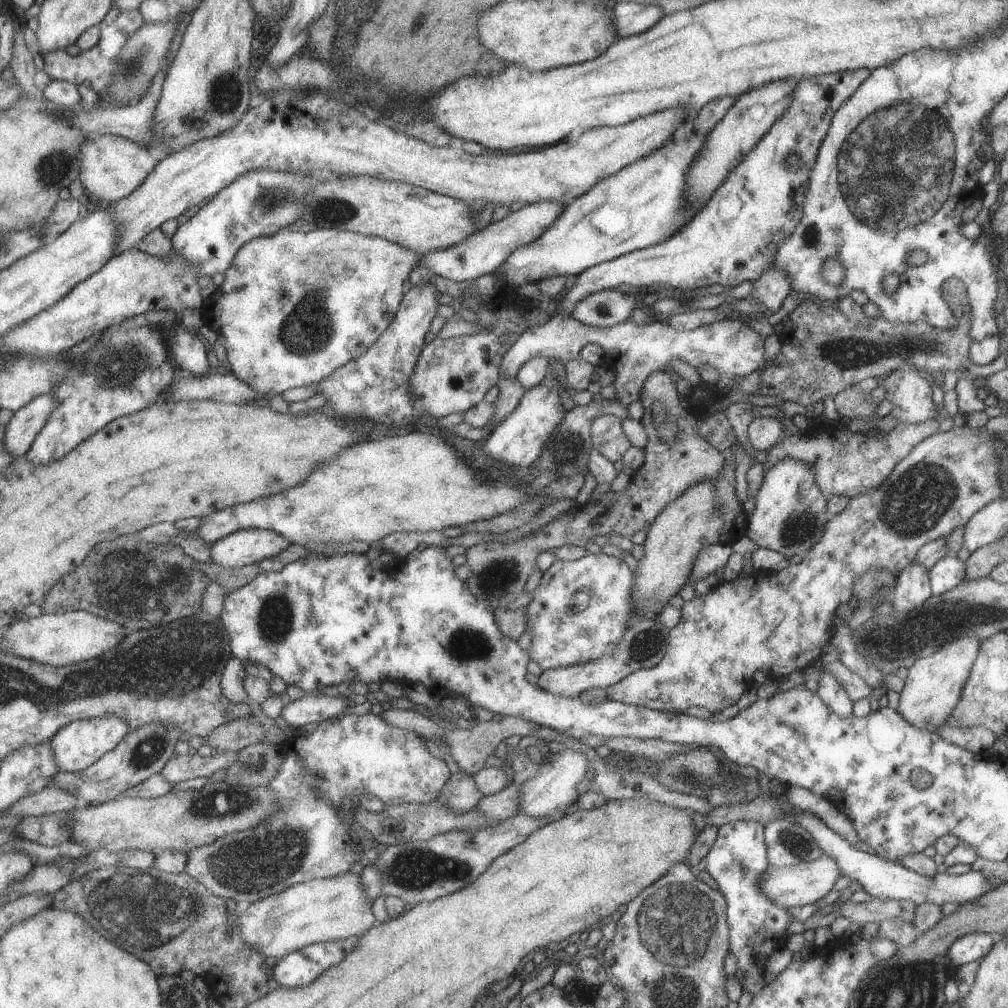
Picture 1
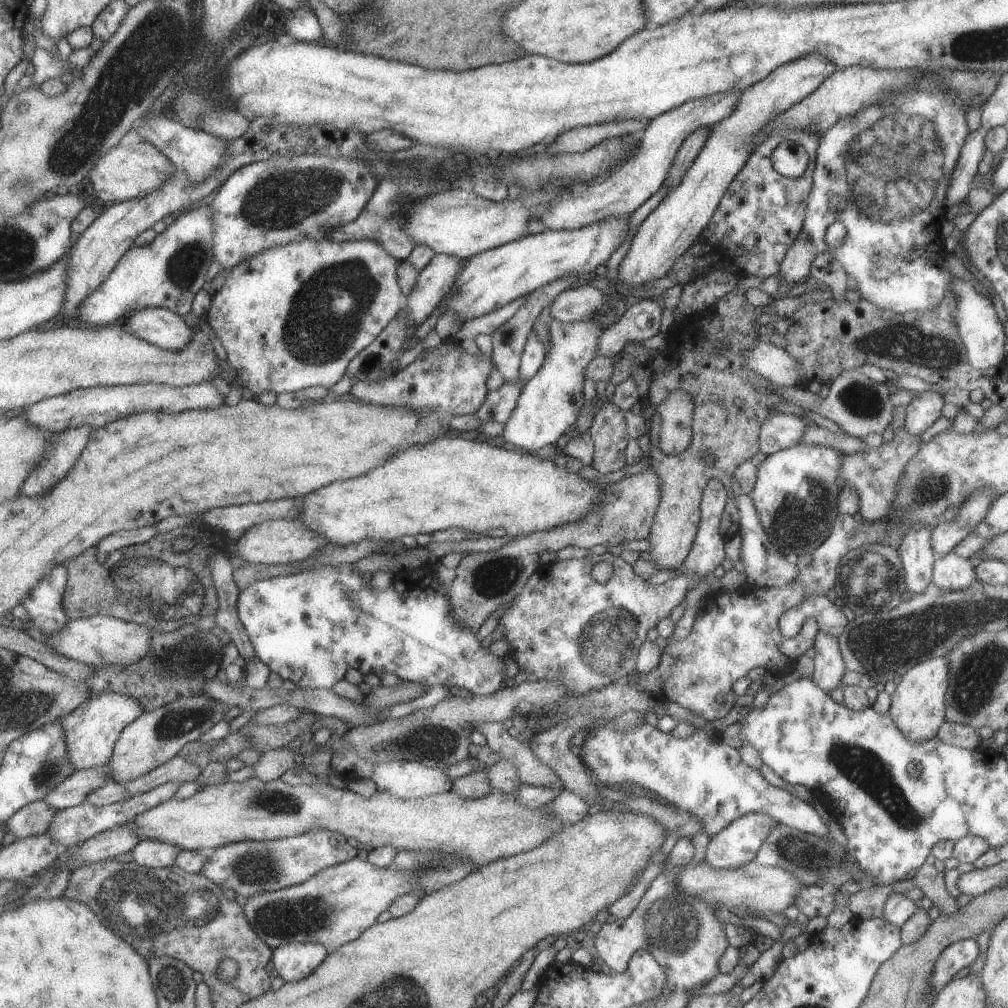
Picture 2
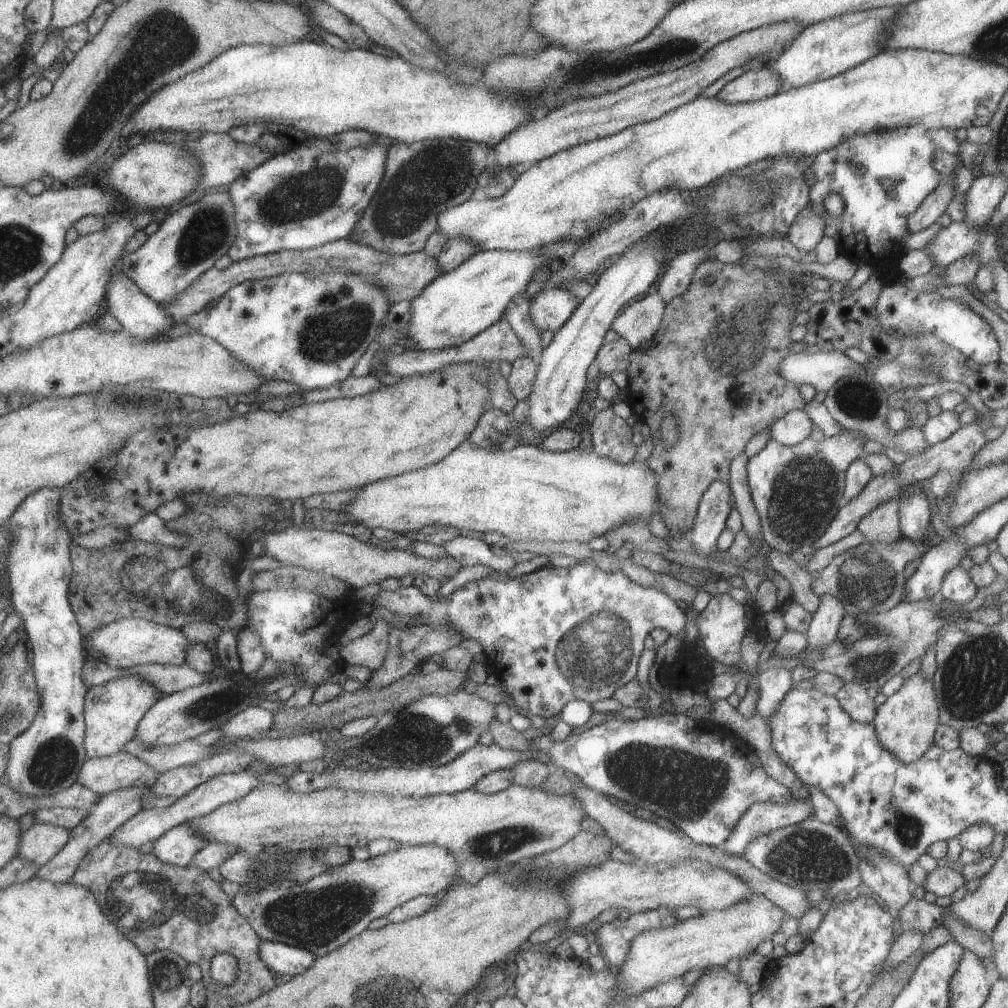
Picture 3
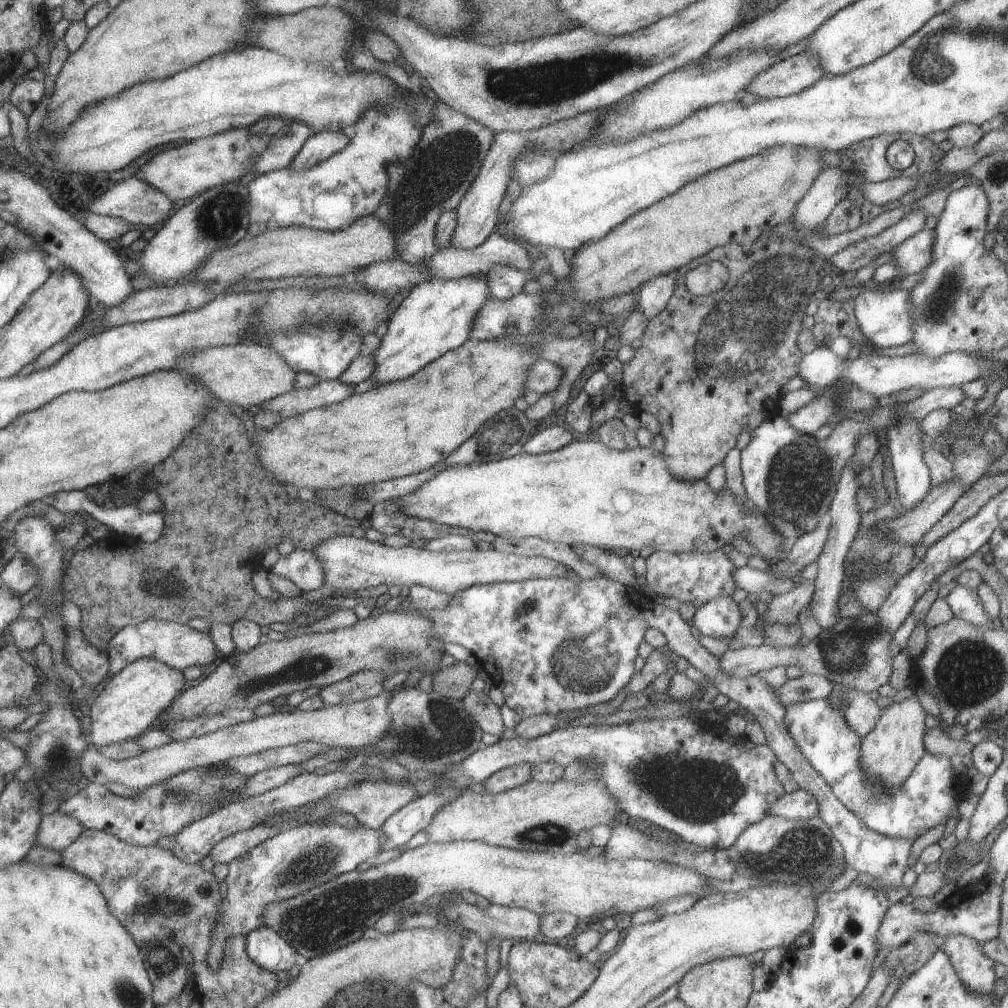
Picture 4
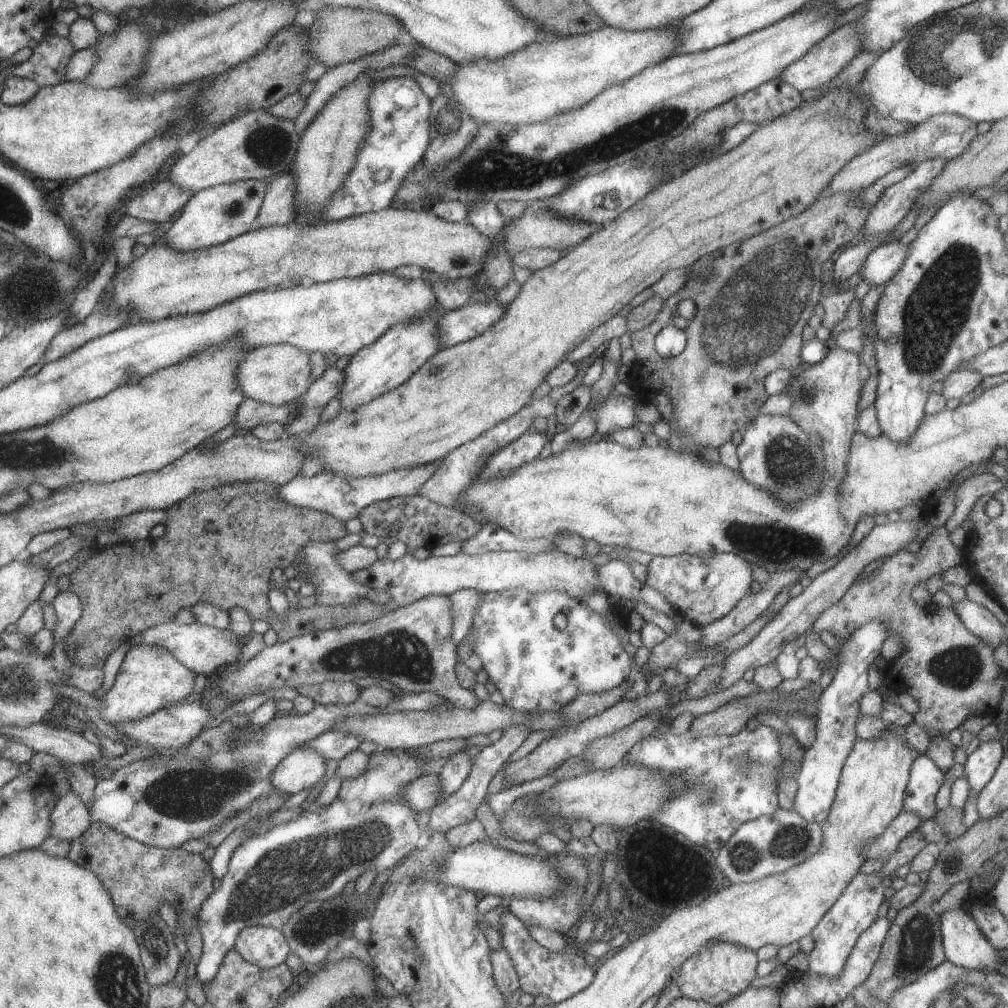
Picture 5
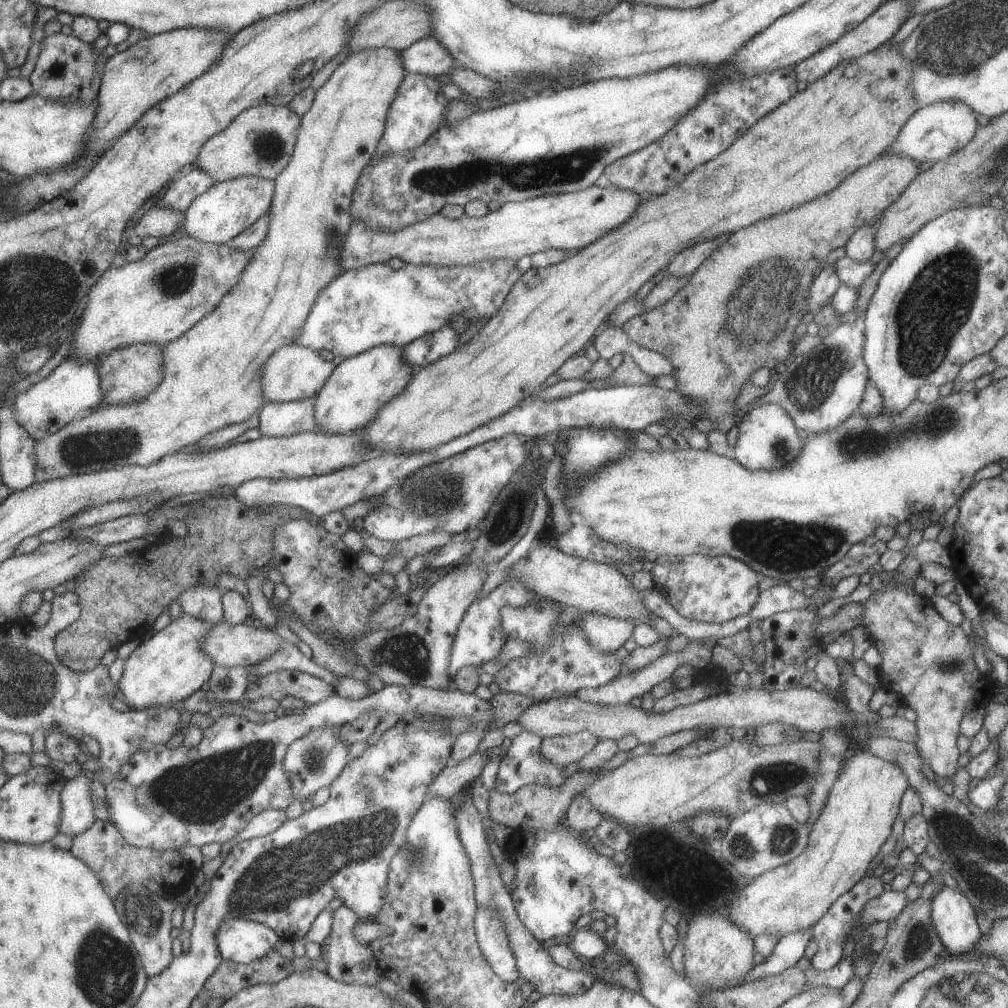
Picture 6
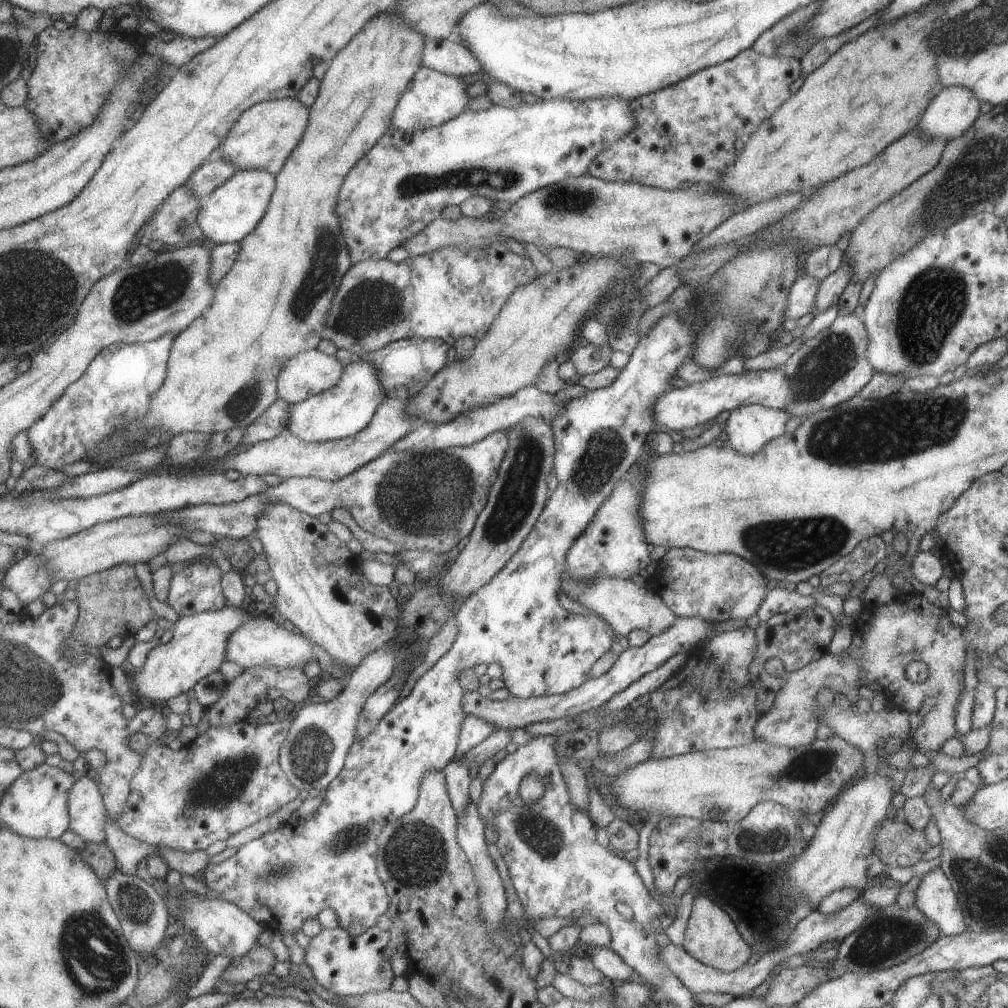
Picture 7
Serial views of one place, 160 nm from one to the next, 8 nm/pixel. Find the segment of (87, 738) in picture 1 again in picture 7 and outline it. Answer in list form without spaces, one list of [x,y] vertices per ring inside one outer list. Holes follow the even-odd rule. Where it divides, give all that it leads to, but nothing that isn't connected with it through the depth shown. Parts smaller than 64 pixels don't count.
[[[229,606],[214,611],[201,611],[179,617],[172,625],[171,639],[165,644],[152,647],[140,669],[128,674],[137,698],[143,696],[152,704],[162,706],[176,694],[184,693],[204,676],[217,671],[224,661],[229,633],[250,619],[245,606]]]

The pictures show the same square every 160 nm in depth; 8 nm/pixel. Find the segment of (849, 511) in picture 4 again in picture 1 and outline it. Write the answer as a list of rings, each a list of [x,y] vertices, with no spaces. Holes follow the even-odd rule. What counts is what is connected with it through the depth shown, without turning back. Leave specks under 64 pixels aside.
[[[821,670],[819,676],[815,677],[818,682],[816,693],[819,698],[840,717],[851,715],[853,703],[846,695],[844,688],[836,681],[829,671]]]

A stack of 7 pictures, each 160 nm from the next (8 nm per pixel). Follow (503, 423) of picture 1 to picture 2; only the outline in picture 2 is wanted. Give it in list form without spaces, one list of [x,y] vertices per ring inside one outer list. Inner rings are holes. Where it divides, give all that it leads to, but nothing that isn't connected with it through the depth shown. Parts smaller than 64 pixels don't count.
[[[591,319],[562,324],[556,321],[548,326],[549,350],[544,362],[532,378],[525,381],[516,408],[504,425],[503,439],[524,453],[535,453],[547,444],[552,444],[571,428],[579,417],[585,398],[582,385],[584,372],[596,356],[599,336],[605,328]]]

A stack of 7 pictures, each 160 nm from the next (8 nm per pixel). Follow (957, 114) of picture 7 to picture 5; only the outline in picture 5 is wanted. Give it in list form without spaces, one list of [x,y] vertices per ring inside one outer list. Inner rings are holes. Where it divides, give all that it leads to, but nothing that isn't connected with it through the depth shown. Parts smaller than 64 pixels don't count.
[[[937,114],[929,116],[921,124],[913,126],[907,132],[900,132],[895,136],[886,136],[879,144],[874,144],[863,154],[851,158],[842,170],[839,170],[825,188],[824,194],[835,194],[835,192],[858,192],[859,190],[869,187],[876,180],[883,177],[890,171],[903,165],[917,165],[923,160],[929,158],[943,158],[951,161],[953,158],[960,156],[971,140],[977,135],[976,124],[963,116],[957,114]]]

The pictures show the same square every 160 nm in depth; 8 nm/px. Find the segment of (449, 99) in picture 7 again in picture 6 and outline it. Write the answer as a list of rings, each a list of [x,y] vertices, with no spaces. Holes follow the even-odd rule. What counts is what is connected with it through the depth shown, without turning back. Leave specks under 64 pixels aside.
[[[406,73],[401,84],[387,108],[387,115],[383,134],[379,138],[375,155],[389,156],[389,154],[403,154],[413,152],[424,144],[425,140],[438,130],[443,120],[443,114],[447,112],[447,98],[439,92],[437,78],[419,73]]]

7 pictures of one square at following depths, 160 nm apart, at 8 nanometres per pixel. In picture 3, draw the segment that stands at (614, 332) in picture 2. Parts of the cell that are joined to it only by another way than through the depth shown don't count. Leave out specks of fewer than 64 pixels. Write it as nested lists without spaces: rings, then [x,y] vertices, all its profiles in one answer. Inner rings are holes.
[[[658,292],[646,293],[637,298],[632,307],[626,307],[617,315],[610,329],[626,340],[630,351],[634,351],[643,342],[652,340],[663,317],[664,309],[665,305]]]

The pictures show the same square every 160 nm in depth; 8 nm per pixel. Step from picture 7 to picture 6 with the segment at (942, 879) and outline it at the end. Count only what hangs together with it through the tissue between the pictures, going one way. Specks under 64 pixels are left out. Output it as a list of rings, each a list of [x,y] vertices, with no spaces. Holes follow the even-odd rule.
[[[945,886],[931,900],[931,923],[951,957],[968,953],[981,936],[969,900]]]

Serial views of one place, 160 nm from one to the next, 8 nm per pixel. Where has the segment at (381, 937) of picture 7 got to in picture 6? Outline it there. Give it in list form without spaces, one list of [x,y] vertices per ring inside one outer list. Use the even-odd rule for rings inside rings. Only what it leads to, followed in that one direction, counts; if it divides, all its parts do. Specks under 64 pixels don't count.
[[[341,905],[334,909],[334,913],[327,923],[331,926],[331,931],[320,943],[321,957],[316,966],[336,982],[345,985],[373,986],[375,982],[379,982],[382,974],[379,971],[377,960],[373,958],[369,944],[361,944],[361,941],[353,934],[353,926],[357,923],[355,912],[351,912],[347,906]]]

